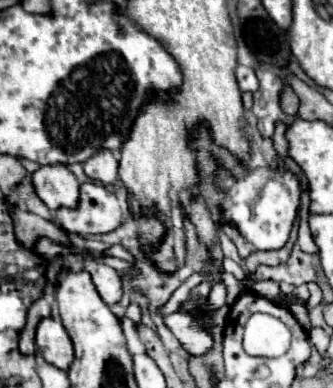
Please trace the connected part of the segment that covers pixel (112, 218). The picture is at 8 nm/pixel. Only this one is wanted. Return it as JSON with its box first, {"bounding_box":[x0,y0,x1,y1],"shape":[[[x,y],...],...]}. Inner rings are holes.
{"bounding_box":[56,181,122,235],"shape":[[[86,181],[80,187],[80,203],[76,209],[58,209],[56,219],[68,233],[102,235],[122,225],[122,207],[116,193],[100,183]]]}

